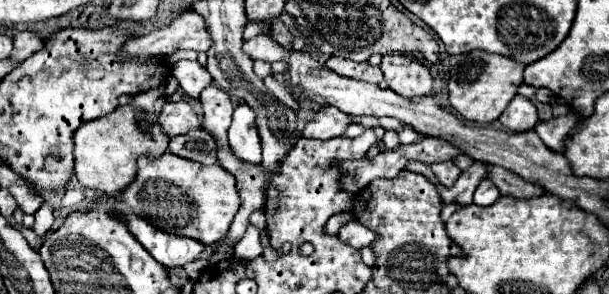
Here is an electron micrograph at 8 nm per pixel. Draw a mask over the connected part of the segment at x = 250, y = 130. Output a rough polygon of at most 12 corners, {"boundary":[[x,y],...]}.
{"boundary":[[238,105],[228,131],[230,151],[252,165],[262,161],[254,111]]}

